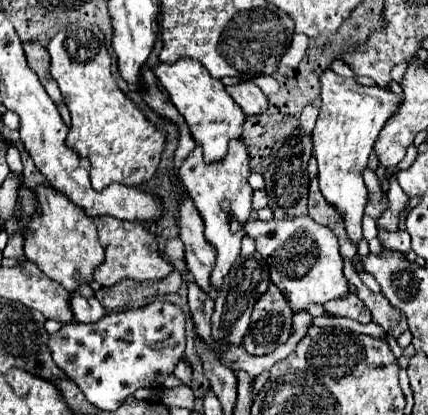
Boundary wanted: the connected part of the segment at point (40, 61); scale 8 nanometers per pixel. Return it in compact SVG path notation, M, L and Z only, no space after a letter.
M23 42L23 50L25 50L25 56L27 56L27 62L29 66L35 70L35 74L39 76L41 84L45 86L47 94L51 96L51 100L55 100L55 104L59 104L63 98L61 98L61 92L59 92L59 86L57 82L51 78L49 74L49 52L47 48L43 48L41 44L37 42Z

